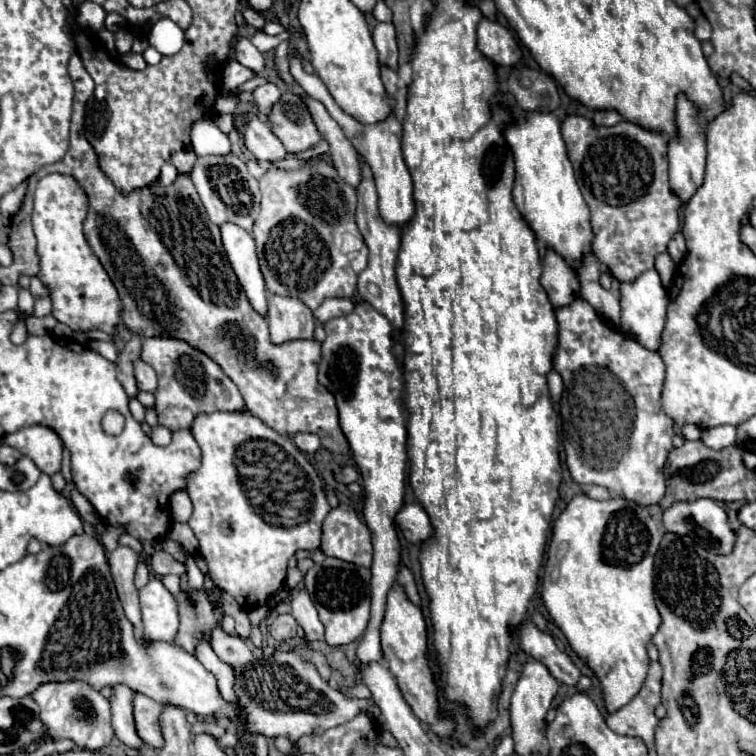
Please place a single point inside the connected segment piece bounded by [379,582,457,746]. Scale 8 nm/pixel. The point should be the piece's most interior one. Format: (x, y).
(403, 634)

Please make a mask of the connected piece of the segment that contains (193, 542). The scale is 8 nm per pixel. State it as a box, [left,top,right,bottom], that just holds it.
[167,522,197,554]

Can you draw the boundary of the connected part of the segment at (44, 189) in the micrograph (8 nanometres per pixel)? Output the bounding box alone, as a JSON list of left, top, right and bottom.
[33,174,123,334]

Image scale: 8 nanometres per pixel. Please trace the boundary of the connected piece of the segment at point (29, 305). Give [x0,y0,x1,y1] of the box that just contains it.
[19,288,33,316]

